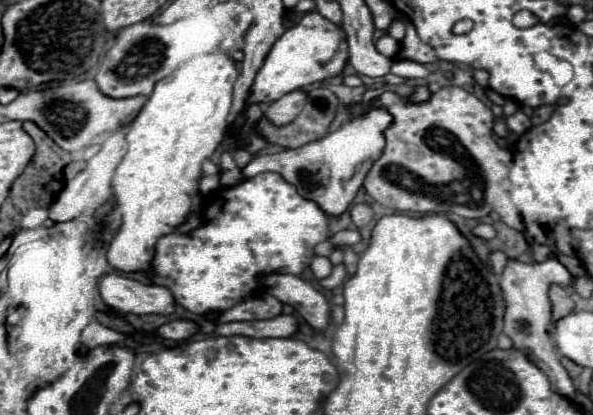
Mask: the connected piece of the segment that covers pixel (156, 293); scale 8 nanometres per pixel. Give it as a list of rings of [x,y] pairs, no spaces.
[[[110,273],[100,283],[102,301],[122,313],[168,315],[174,311],[174,297],[158,285],[144,285],[136,279]]]

